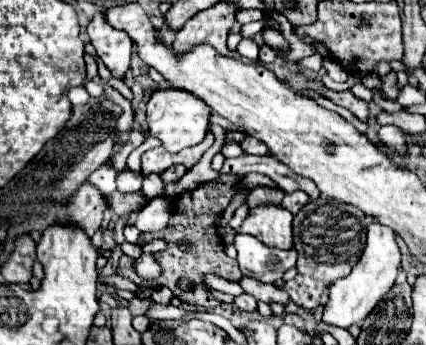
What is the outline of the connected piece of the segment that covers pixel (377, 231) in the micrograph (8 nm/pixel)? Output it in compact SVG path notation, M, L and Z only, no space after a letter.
M373 220L367 226L367 246L359 262L353 266L349 276L331 284L329 302L325 304L323 320L341 328L349 328L351 324L361 322L375 308L379 298L383 298L383 294L387 294L387 290L395 284L399 266L401 266L401 250L397 244L395 230Z

